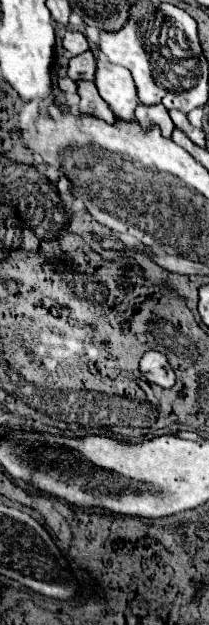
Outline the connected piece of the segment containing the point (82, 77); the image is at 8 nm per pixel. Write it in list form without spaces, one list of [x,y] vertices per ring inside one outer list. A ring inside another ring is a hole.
[[[86,51],[86,53],[70,59],[68,77],[72,81],[94,81],[94,77],[96,77],[96,57],[92,55],[92,51]]]

